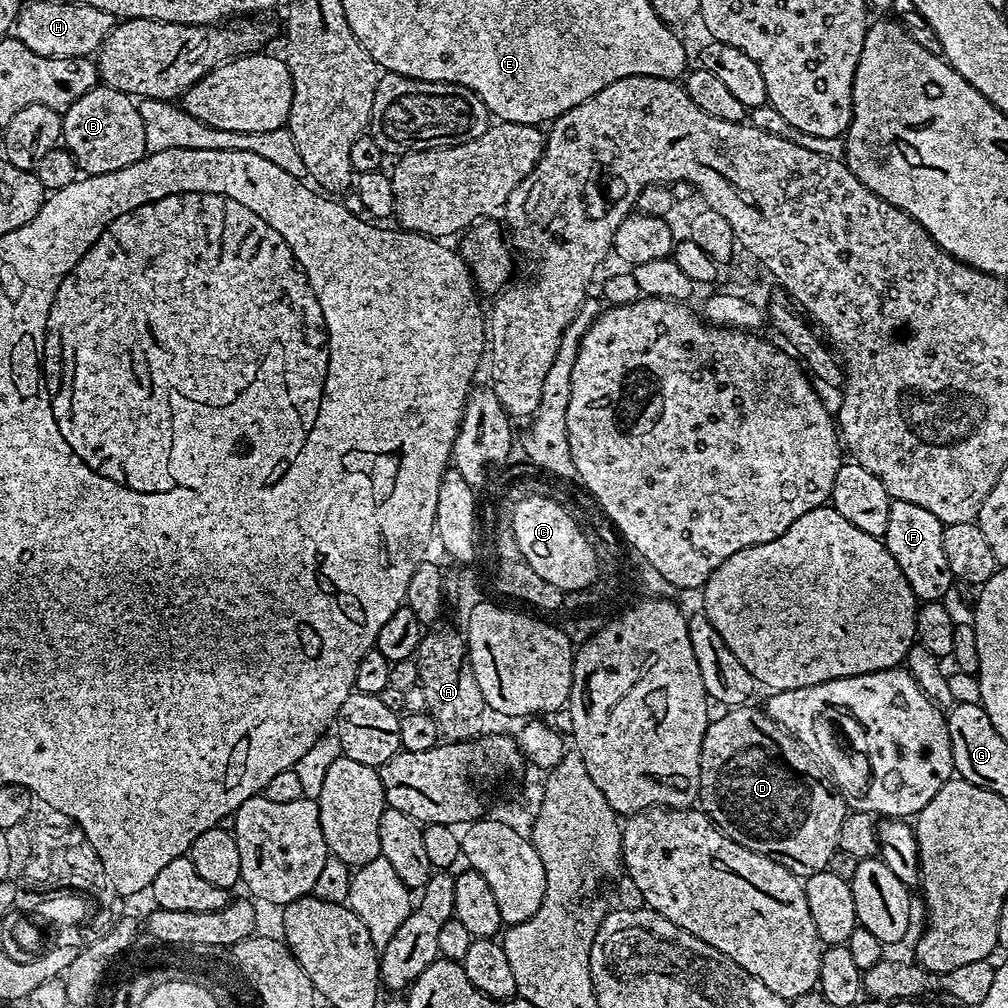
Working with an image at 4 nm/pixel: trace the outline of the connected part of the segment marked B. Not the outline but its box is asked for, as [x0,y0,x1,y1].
[58,82,142,173]

